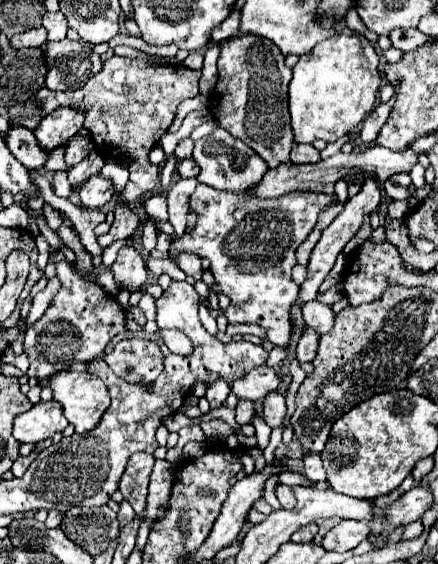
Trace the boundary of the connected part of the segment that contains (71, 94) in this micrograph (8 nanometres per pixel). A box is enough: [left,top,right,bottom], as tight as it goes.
[32,55,200,249]

